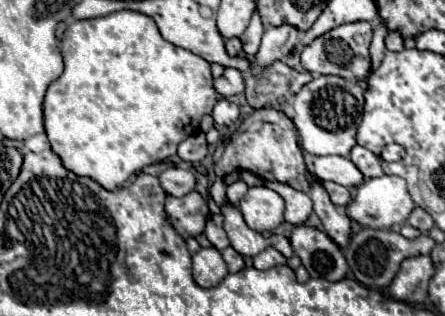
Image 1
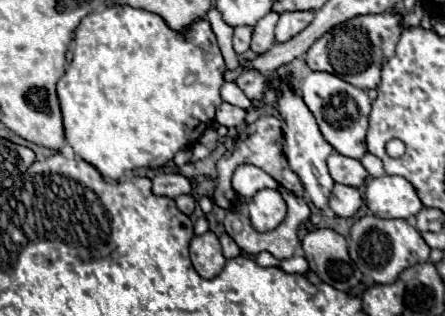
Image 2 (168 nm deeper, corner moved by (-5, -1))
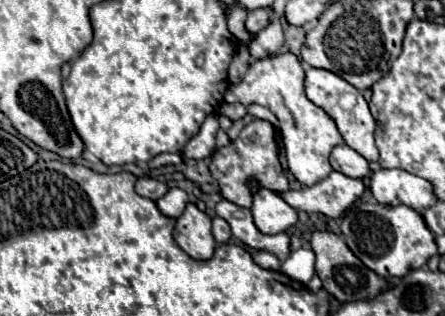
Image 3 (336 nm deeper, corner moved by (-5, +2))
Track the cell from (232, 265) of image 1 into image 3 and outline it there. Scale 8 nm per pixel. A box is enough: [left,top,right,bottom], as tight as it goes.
[213,217,231,243]

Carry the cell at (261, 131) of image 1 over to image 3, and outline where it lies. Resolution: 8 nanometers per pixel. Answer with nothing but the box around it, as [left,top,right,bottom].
[209,119,289,207]

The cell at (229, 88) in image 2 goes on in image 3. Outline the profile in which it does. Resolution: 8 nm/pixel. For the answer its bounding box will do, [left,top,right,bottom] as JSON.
[247,105,279,135]

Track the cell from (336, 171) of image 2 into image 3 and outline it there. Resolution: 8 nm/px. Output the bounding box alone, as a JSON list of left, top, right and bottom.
[331,145,371,179]

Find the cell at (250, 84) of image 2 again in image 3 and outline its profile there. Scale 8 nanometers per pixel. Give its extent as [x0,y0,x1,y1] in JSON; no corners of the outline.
[225,53,343,185]

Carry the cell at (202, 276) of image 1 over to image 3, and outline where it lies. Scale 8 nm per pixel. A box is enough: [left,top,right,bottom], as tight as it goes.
[173,203,215,261]

